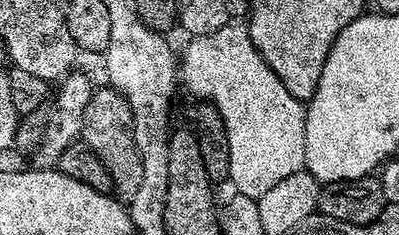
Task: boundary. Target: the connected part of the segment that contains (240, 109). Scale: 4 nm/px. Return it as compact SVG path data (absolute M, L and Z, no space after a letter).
M235 20L224 28L216 28L211 34L199 34L189 39L186 51L180 54L180 78L195 94L195 99L205 100L218 109L228 132L228 148L231 163L242 165L242 178L233 179L233 189L249 198L259 198L280 184L292 172L300 172L306 165L306 112L307 107L264 64L256 44L252 44L249 25Z

